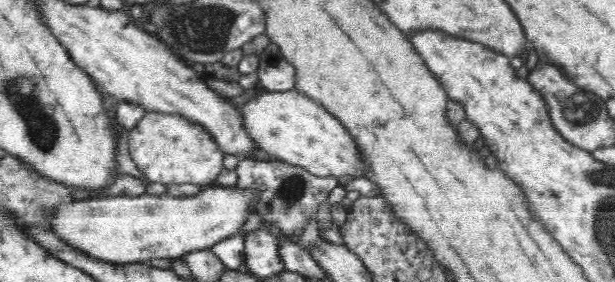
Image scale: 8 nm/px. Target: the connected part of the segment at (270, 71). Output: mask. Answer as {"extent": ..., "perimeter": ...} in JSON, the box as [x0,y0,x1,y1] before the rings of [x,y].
{"extent":[256,44,296,92],"perimeter":[[[269,44],[259,54],[259,69],[256,74],[260,86],[273,92],[289,91],[295,88],[296,69],[281,55],[278,45]]]}

